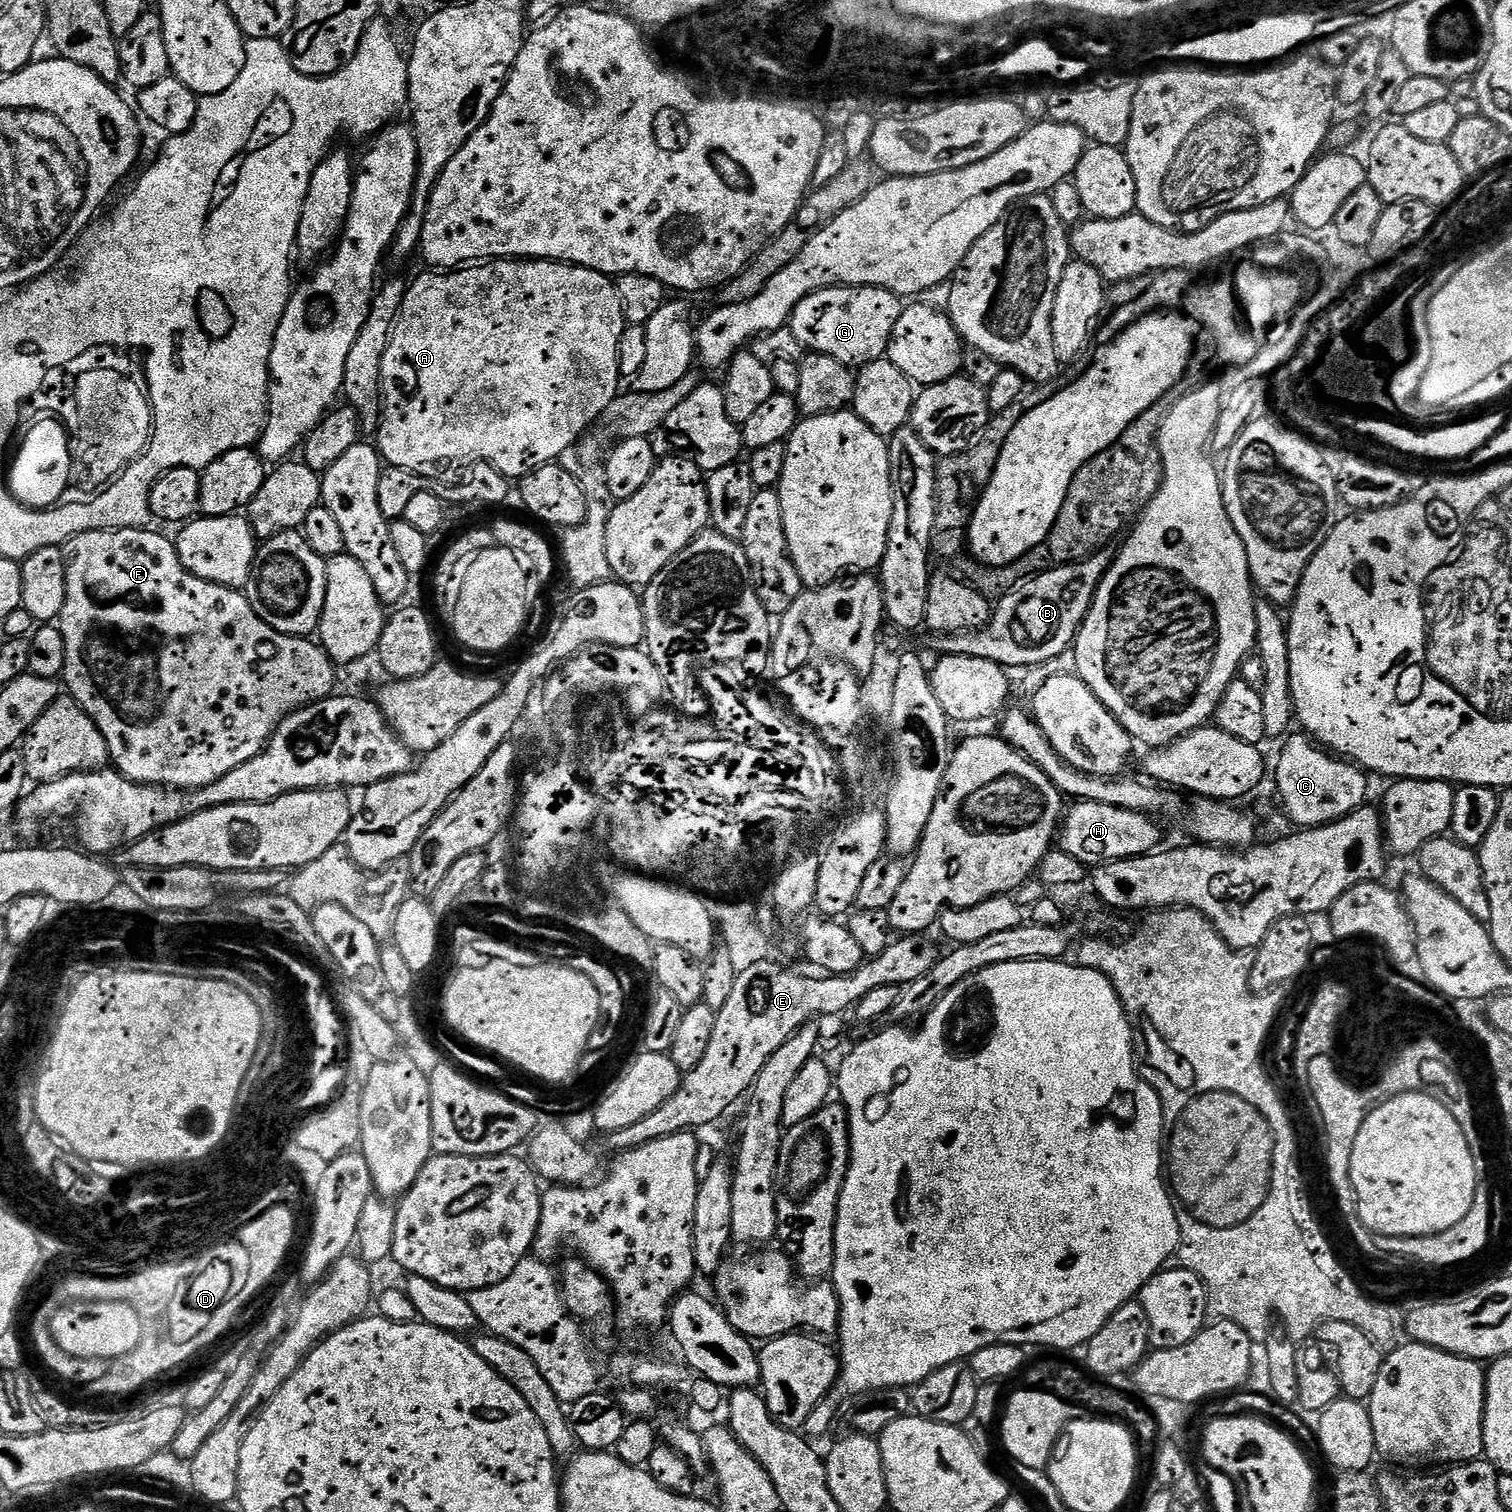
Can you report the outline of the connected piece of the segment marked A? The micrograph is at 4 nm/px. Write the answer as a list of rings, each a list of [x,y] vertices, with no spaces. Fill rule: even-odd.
[[[496,258],[491,262],[480,262],[475,266],[465,266],[459,270],[449,271],[447,274],[428,274],[432,276],[420,276],[415,281],[409,283],[408,293],[404,296],[404,301],[400,307],[400,318],[396,322],[396,329],[392,331],[392,340],[388,343],[386,354],[382,358],[382,366],[380,367],[380,395],[382,397],[382,433],[384,437],[378,440],[378,451],[385,465],[393,468],[405,468],[419,476],[425,476],[431,480],[437,480],[443,484],[455,484],[461,479],[460,476],[467,468],[472,468],[475,464],[480,464],[485,460],[488,464],[500,468],[500,472],[504,476],[516,476],[515,478],[523,478],[529,476],[535,468],[540,468],[543,464],[551,464],[559,461],[560,456],[565,450],[575,446],[582,440],[584,431],[595,422],[596,419],[603,417],[607,408],[618,393],[621,391],[620,383],[622,377],[620,367],[618,366],[618,346],[620,339],[626,327],[626,321],[622,314],[622,302],[618,298],[618,290],[615,283],[603,272],[595,272],[589,268],[578,268],[574,264],[565,264],[555,260],[533,260],[531,258]]]

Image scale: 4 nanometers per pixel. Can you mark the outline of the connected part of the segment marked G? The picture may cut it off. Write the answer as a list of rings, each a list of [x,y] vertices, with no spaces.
[[[841,286],[821,288],[798,302],[792,312],[790,329],[804,350],[829,356],[849,366],[863,366],[885,359],[894,326],[902,311],[901,297],[885,288]]]

